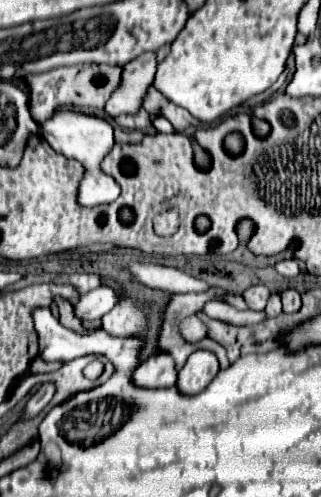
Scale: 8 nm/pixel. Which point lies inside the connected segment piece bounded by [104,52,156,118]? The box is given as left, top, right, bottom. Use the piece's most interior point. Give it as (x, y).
(136, 77)

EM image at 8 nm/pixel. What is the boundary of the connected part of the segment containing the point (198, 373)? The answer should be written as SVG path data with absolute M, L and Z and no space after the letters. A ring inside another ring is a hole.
M196 350L180 370L176 386L182 394L198 394L212 382L216 374L218 374L216 354L208 350Z

